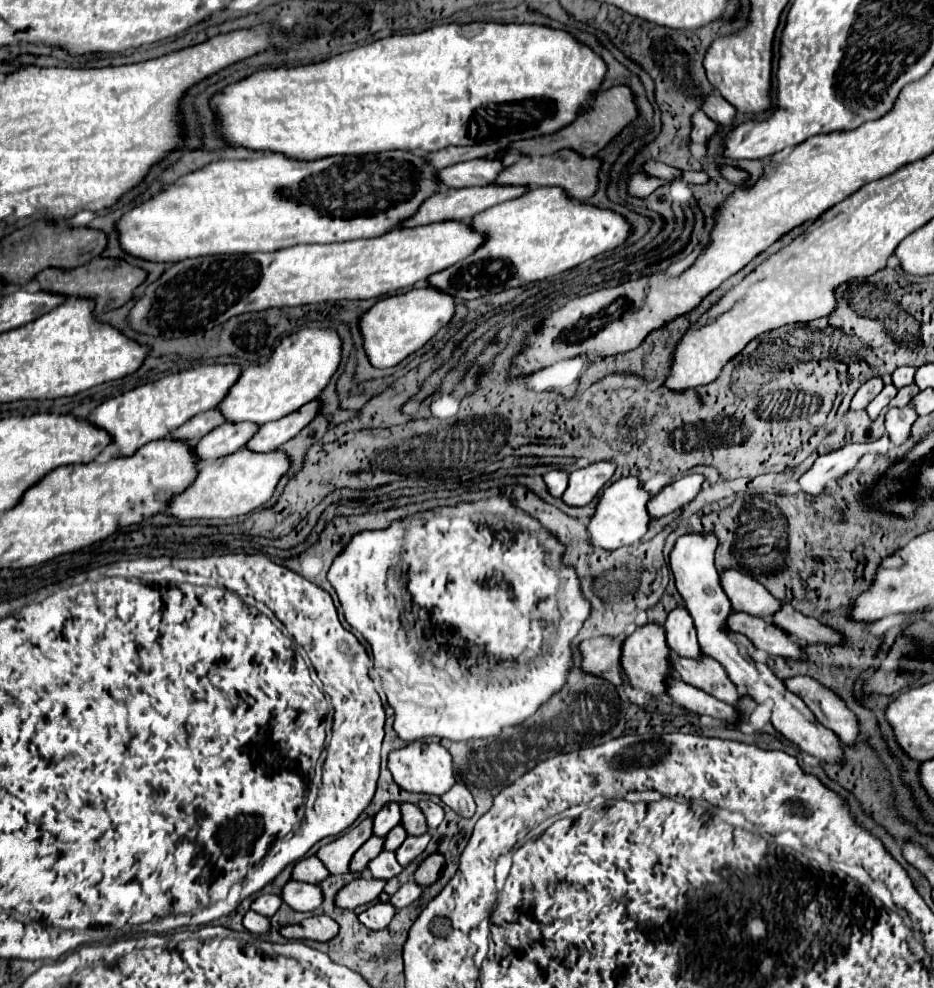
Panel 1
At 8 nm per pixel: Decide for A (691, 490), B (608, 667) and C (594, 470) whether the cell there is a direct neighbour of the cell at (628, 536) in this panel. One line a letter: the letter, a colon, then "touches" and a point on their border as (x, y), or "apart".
A: touches (646, 508)
B: apart
C: touches (603, 488)

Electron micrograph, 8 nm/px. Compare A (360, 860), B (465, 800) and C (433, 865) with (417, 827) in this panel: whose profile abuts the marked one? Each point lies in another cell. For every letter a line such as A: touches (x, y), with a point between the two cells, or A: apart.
A: apart
B: apart
C: apart

